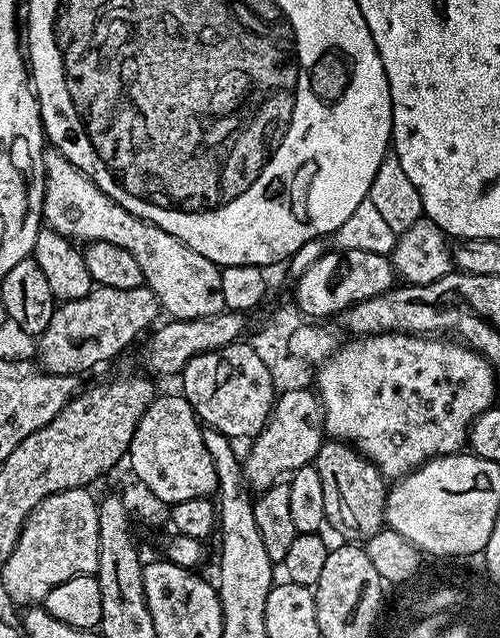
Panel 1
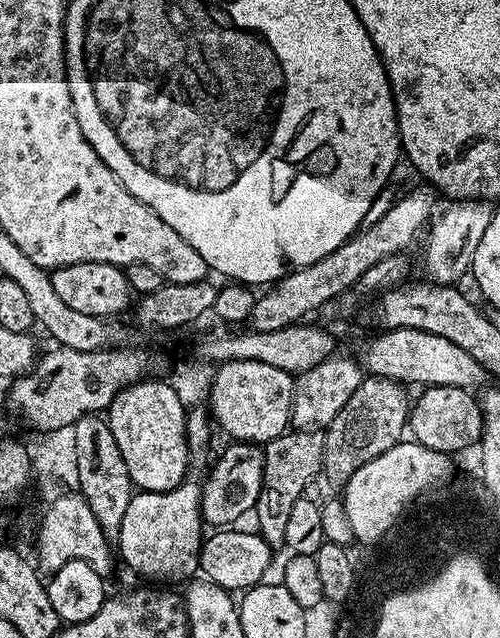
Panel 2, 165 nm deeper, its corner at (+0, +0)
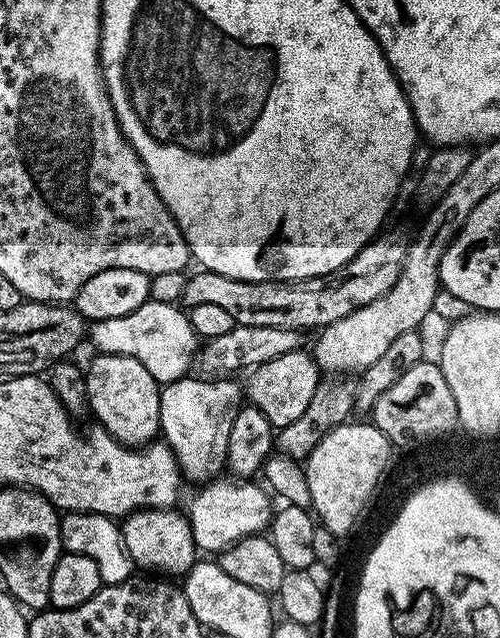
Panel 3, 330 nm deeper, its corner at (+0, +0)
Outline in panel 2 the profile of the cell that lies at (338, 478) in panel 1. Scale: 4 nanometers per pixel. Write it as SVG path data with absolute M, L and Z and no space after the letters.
M365 375L364 381L350 394L346 406L334 414L334 418L323 429L324 433L324 467L322 469L323 479L328 479L330 483L343 486L347 484L348 479L358 470L378 454L386 454L395 444L401 443L405 439L406 429L410 424L410 396L406 393L405 385L399 380L392 380L389 376Z

